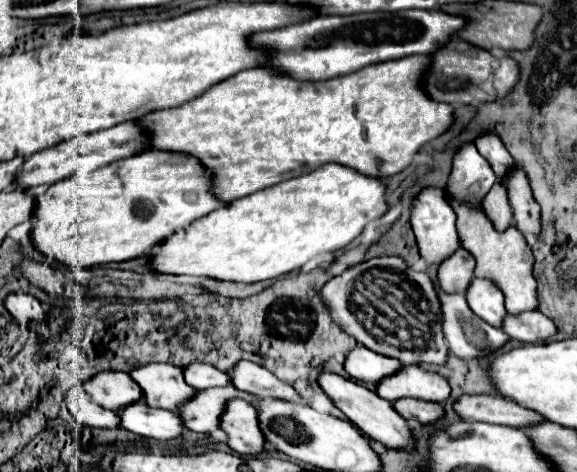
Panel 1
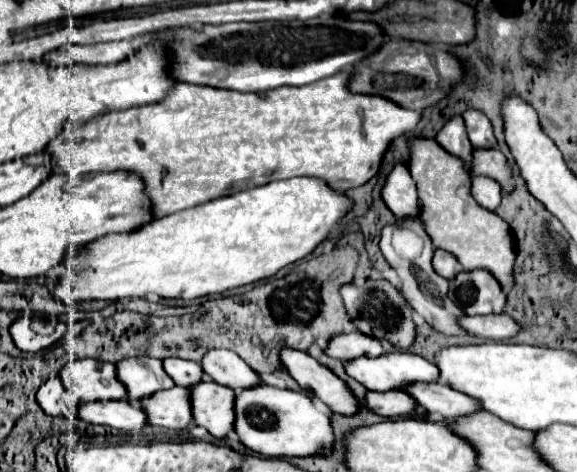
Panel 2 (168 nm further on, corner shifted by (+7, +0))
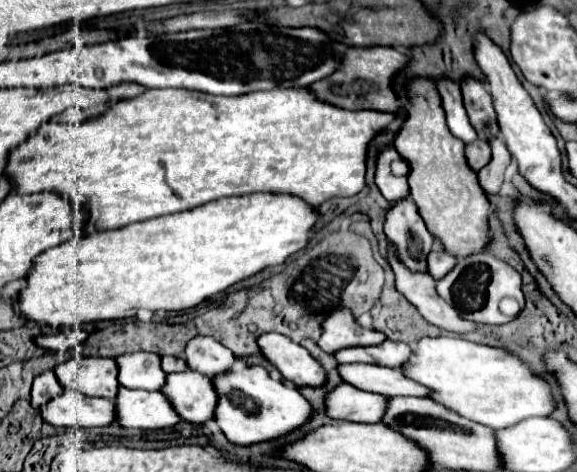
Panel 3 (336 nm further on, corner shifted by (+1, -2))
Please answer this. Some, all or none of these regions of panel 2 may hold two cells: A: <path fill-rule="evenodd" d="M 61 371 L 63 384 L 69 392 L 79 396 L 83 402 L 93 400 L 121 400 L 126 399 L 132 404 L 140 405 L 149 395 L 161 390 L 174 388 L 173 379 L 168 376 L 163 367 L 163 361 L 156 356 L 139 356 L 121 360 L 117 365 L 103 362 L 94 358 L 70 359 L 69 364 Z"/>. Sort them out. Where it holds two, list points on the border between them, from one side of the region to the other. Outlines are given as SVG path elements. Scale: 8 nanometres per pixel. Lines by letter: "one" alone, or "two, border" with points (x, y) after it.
A: two, border (116, 365), (116, 377), (126, 390), (126, 398)

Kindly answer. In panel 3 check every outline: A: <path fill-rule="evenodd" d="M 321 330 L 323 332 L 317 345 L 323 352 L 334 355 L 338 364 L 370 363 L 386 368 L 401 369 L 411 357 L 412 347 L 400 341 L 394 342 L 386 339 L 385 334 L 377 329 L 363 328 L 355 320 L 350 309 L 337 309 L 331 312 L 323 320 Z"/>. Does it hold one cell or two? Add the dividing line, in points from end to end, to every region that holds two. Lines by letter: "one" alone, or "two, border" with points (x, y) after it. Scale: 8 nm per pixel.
A: two, border (385, 339), (377, 345), (347, 346), (339, 349), (334, 355)

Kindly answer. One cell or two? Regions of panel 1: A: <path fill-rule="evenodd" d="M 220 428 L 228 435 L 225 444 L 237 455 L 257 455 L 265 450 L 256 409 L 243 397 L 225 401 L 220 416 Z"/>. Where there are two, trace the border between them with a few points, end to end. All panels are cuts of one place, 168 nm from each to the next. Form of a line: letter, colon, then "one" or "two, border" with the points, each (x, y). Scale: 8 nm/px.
A: one

